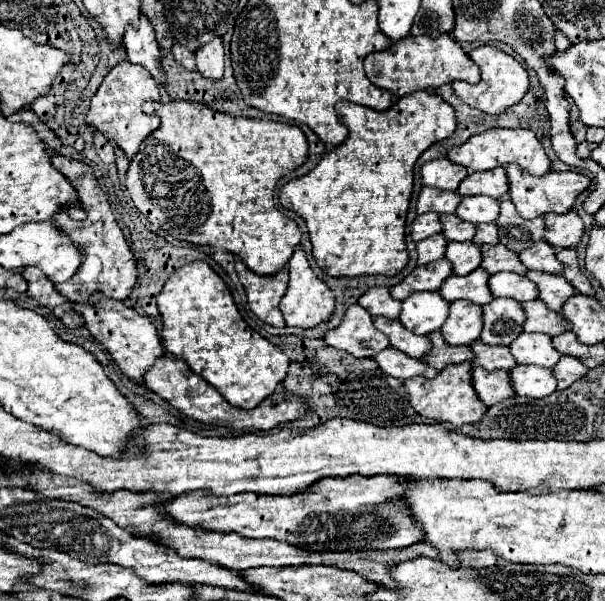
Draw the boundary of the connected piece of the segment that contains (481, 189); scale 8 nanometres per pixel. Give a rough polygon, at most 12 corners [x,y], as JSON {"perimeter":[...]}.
{"perimeter":[[504,167],[470,173],[460,195],[502,197],[508,193]]}

